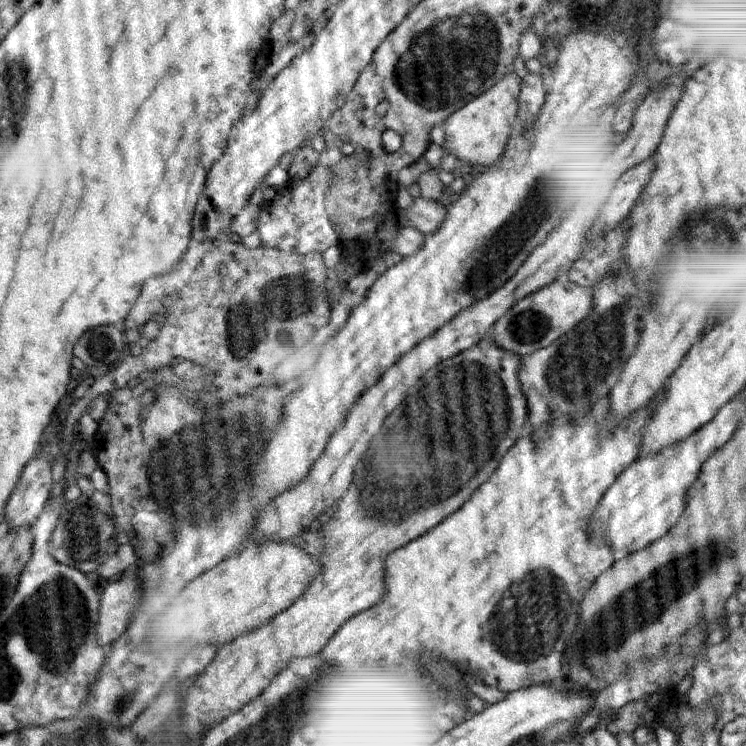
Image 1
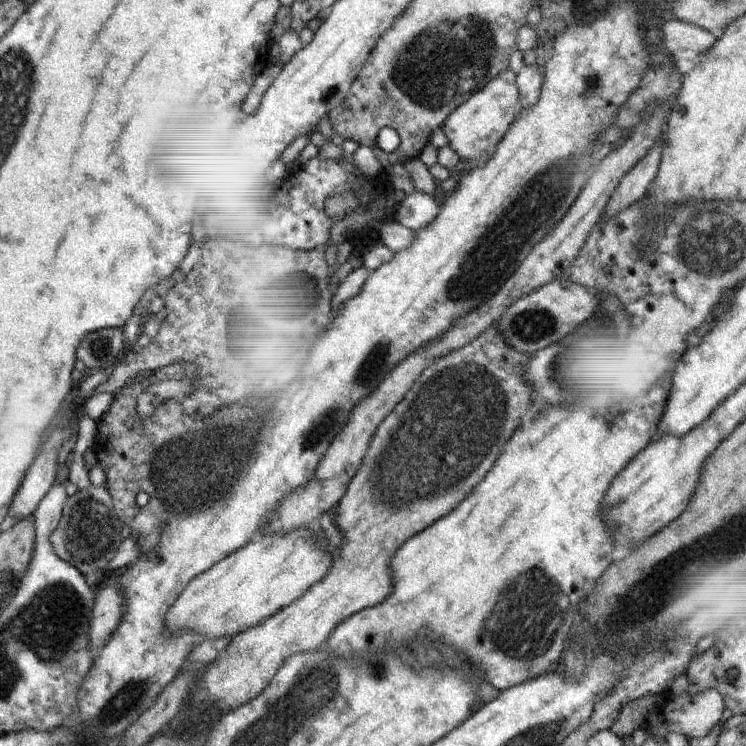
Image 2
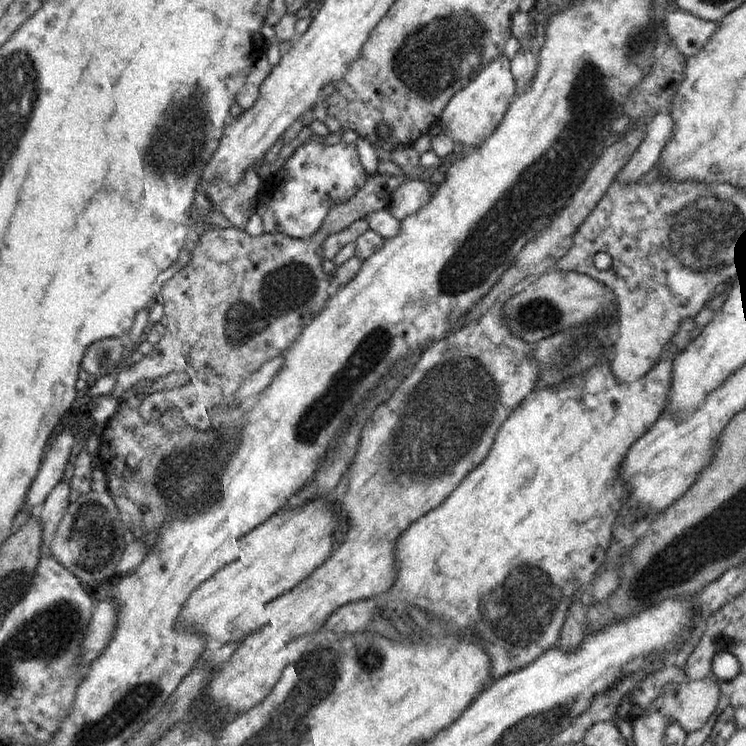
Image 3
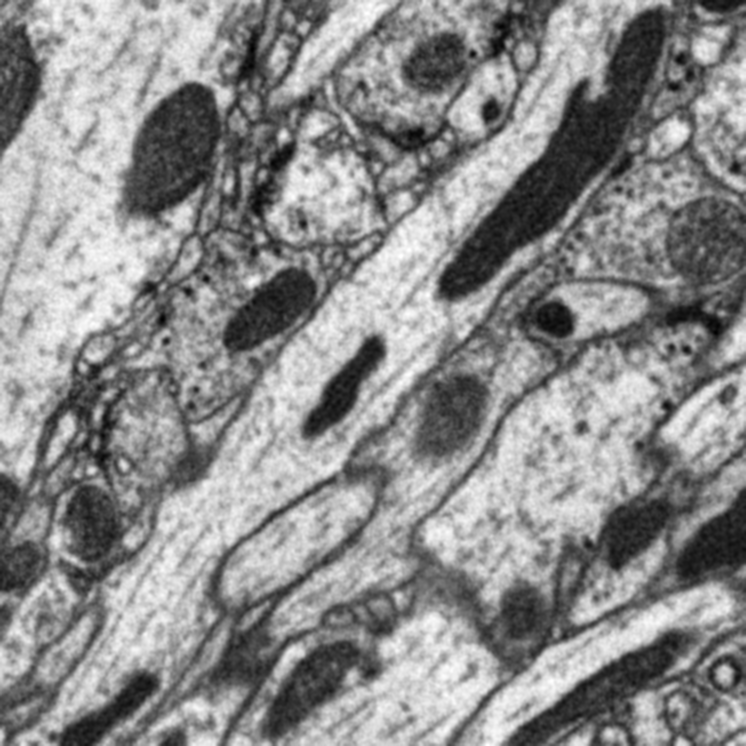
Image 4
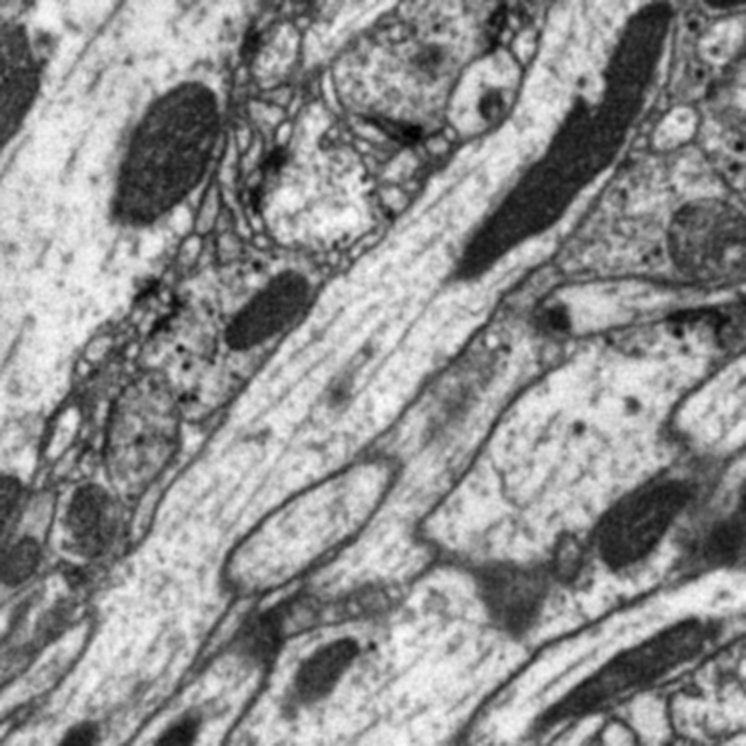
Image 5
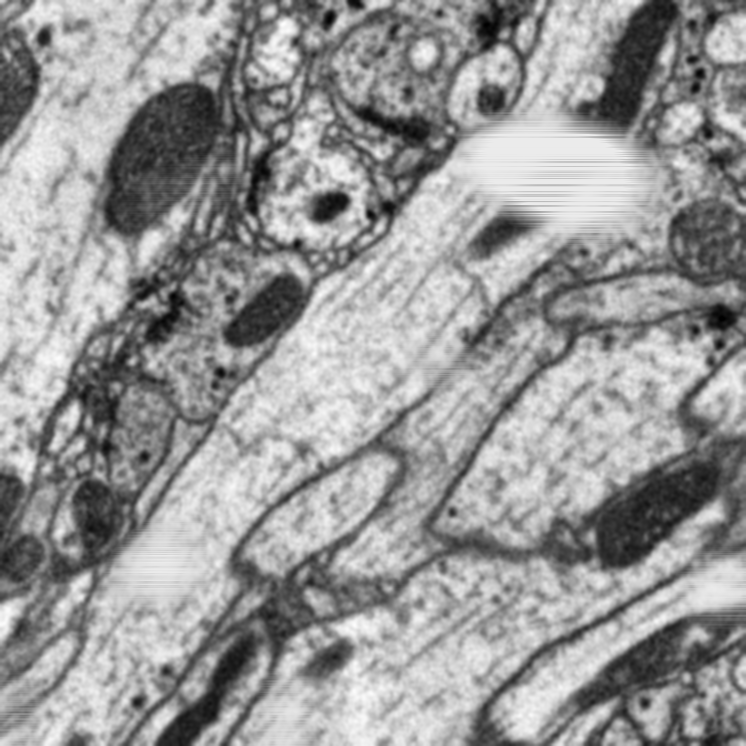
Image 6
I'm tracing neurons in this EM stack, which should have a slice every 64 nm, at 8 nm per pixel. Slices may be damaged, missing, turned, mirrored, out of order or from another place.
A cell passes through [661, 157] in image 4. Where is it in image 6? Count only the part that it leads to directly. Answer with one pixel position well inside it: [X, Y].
[680, 122]

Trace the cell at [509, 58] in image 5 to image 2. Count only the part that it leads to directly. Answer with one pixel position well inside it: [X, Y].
[474, 130]

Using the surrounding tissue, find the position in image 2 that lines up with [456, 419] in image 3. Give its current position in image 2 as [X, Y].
[459, 428]

